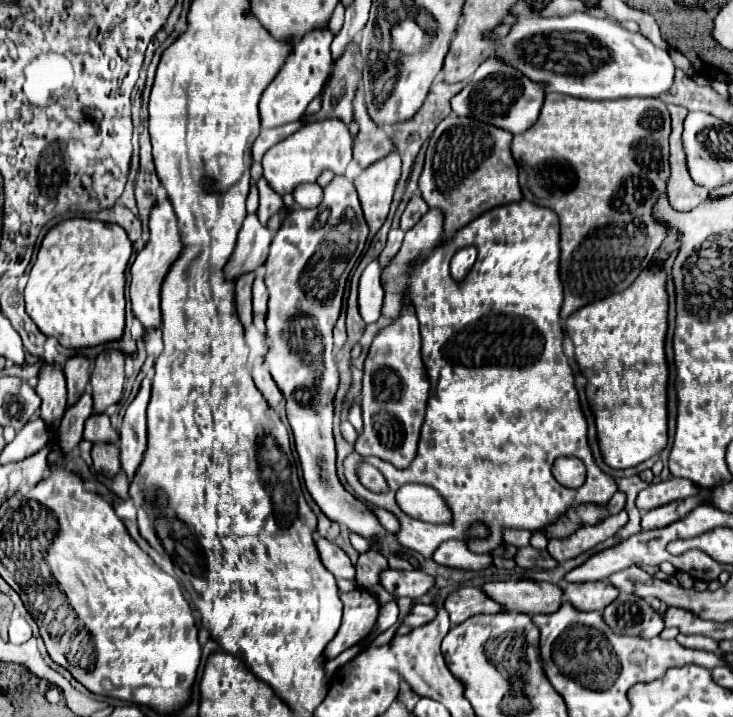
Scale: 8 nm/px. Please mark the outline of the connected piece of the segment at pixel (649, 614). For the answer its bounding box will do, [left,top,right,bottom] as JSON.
[605,594,663,638]

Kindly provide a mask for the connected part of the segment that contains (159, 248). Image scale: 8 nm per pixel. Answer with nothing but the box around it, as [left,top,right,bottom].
[131,200,181,330]

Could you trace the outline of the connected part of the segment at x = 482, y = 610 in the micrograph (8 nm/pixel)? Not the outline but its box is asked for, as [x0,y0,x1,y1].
[445,588,501,626]

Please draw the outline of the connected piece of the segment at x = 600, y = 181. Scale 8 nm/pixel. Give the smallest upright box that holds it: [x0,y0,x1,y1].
[511,92,671,320]

